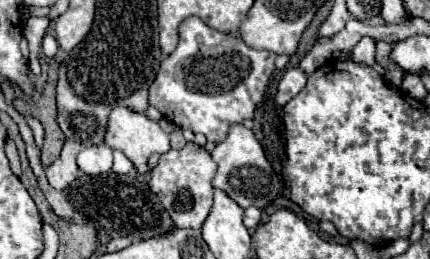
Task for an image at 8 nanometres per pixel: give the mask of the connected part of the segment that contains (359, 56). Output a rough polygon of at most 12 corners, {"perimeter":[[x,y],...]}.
{"perimeter":[[374,38],[354,46],[352,60],[374,68],[380,76],[384,68],[374,62]]}

